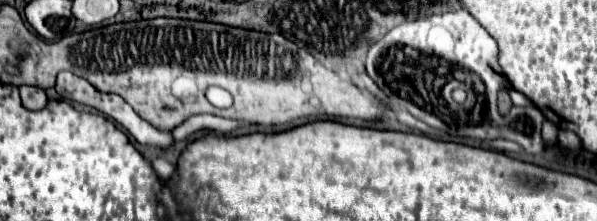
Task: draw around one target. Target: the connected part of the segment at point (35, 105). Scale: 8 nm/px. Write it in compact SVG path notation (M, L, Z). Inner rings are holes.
M22 85L22 87L18 87L18 89L20 89L22 105L24 105L26 109L36 111L36 109L42 109L42 107L48 103L48 95L46 95L46 91L44 91L44 89L40 89L40 87Z

